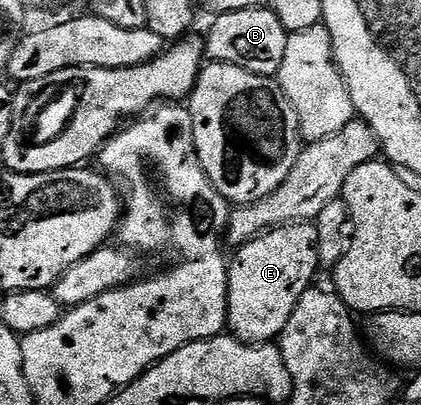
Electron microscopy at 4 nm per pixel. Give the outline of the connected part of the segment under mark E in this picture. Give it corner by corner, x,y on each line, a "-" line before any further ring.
316,223
285,224
282,228
272,228
251,242
240,245
228,261
229,266
229,318
227,328
232,335
245,344
267,344
276,341
291,318
291,310
303,298
303,294
314,283
313,275
319,272
317,263
317,243
319,234

